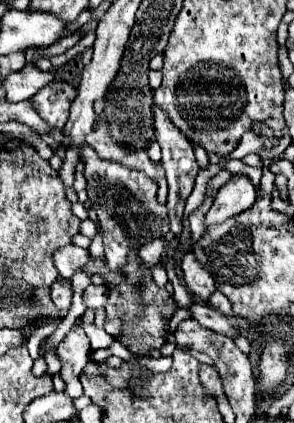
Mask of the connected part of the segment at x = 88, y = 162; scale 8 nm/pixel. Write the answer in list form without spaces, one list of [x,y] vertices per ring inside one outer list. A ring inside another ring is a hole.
[[[82,146],[80,160],[84,162],[88,200],[92,202],[92,210],[102,224],[106,262],[112,270],[118,270],[124,266],[130,248],[140,248],[146,242],[164,238],[170,232],[168,210],[156,200],[158,184],[146,178],[146,174],[128,170],[128,166],[116,162],[104,162],[90,146]]]

